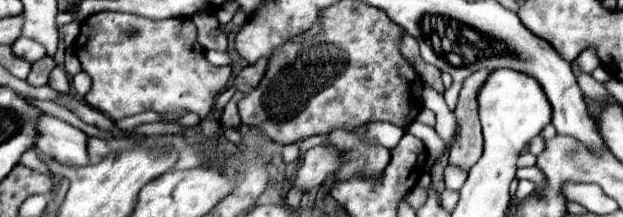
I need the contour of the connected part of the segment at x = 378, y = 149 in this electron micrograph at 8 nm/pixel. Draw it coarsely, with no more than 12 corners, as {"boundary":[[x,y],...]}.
{"boundary":[[331,131],[327,145],[347,153],[335,173],[381,173],[391,155],[381,145],[367,145],[357,133]]}

